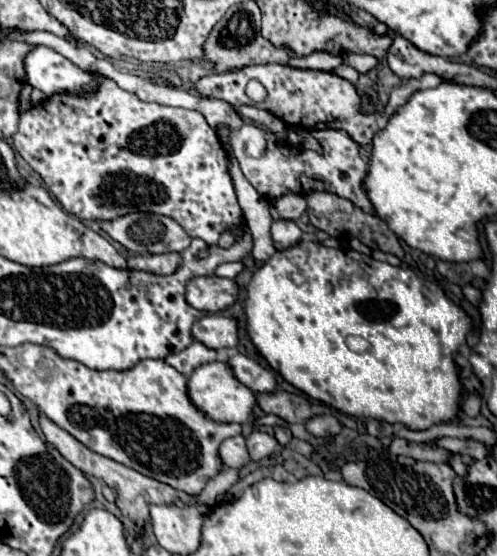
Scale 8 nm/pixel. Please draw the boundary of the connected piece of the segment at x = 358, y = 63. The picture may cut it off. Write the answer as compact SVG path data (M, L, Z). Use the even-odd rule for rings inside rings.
M344 51L344 61L346 61L346 65L350 65L350 67L354 67L356 71L360 71L360 73L366 73L366 71L370 71L376 63L378 63L378 59L374 57L374 55L356 55L356 53L348 53L348 51Z

